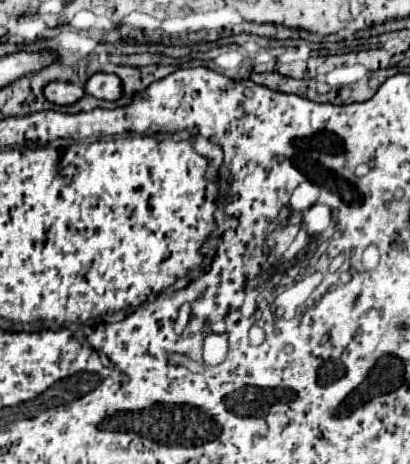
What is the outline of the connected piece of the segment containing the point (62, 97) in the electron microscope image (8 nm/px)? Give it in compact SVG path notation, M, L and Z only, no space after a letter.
M48 82L44 86L44 96L52 104L74 104L84 96L84 88L68 82Z

